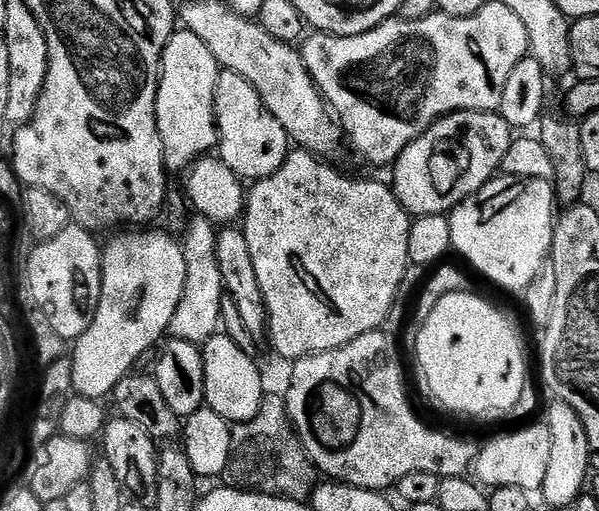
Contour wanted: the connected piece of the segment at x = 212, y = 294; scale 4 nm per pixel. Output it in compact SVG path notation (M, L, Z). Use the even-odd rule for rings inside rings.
M193 215L191 219L186 234L182 237L186 262L184 295L172 316L168 332L173 338L200 346L207 339L213 338L221 327L221 302L226 295L226 289L216 261L217 227L202 215Z

